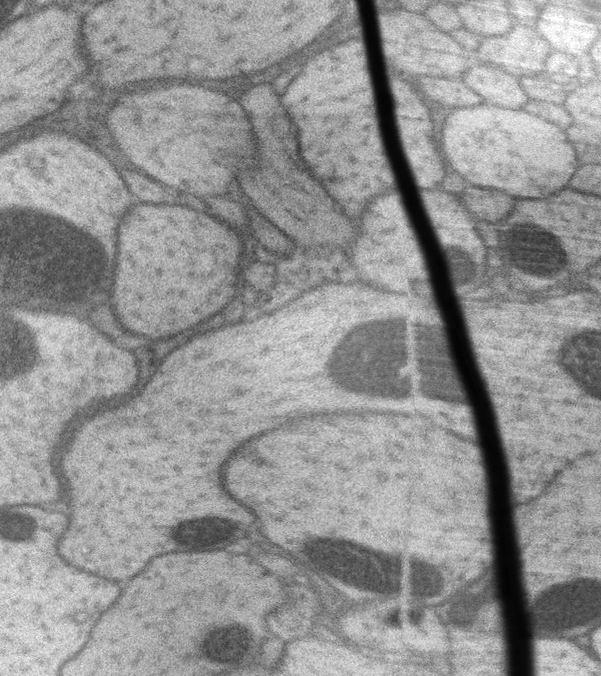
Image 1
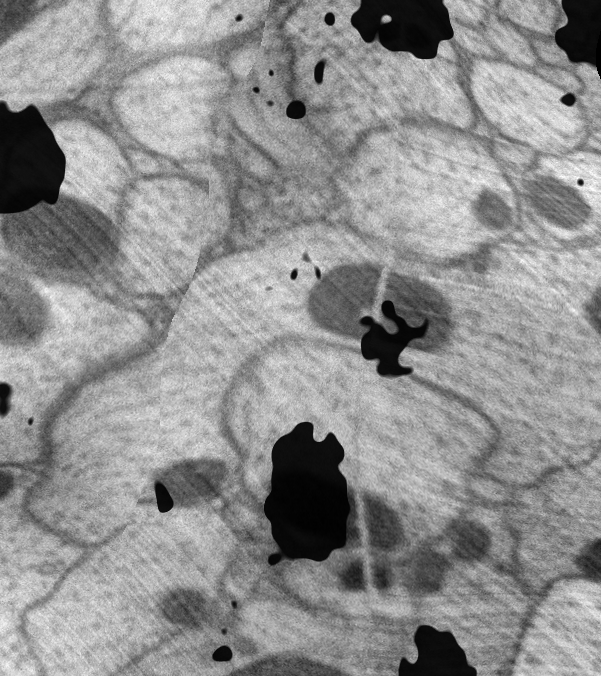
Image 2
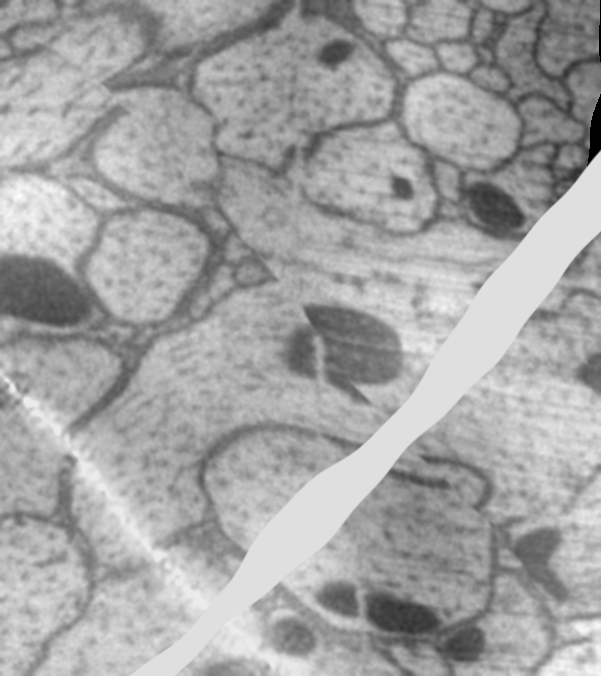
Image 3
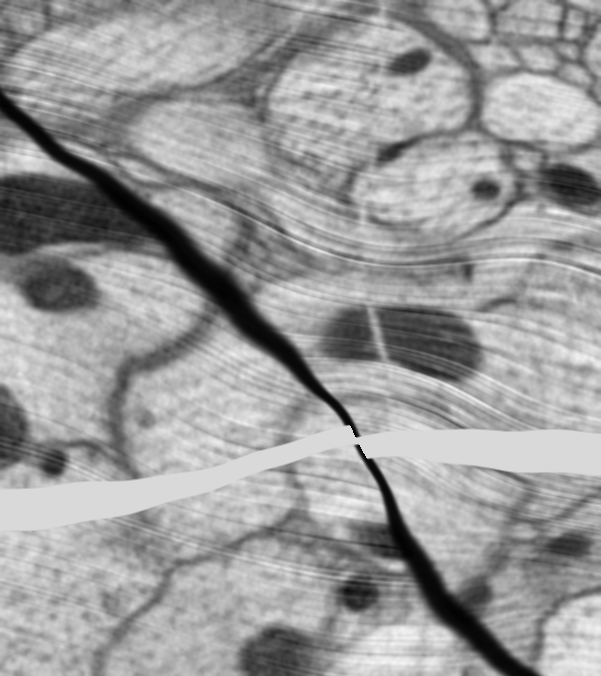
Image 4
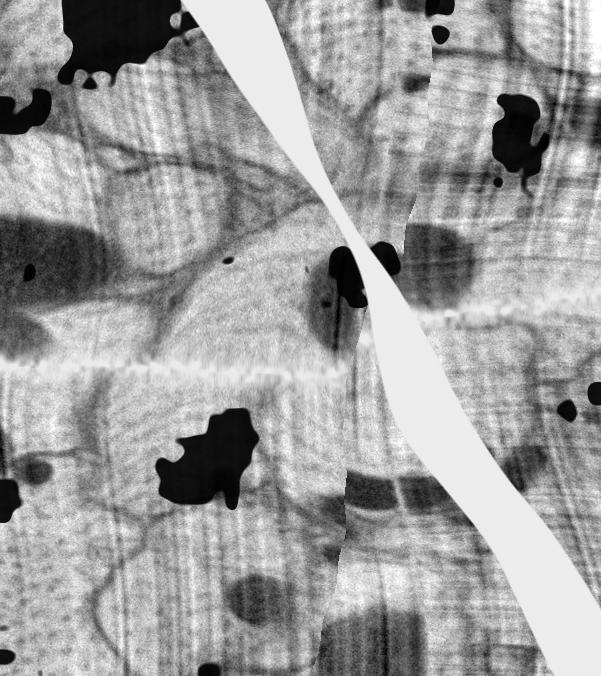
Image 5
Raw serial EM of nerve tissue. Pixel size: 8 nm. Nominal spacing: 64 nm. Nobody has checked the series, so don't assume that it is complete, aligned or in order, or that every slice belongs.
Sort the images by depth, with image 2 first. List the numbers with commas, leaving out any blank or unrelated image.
2, 1, 5, 4, 3

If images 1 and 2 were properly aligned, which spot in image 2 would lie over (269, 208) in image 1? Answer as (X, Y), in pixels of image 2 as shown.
(262, 141)

